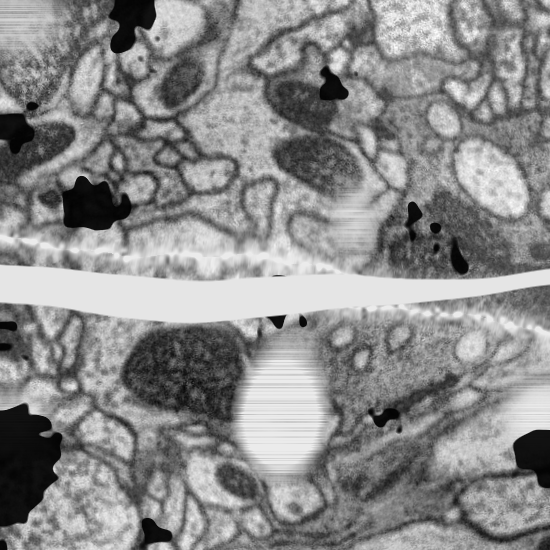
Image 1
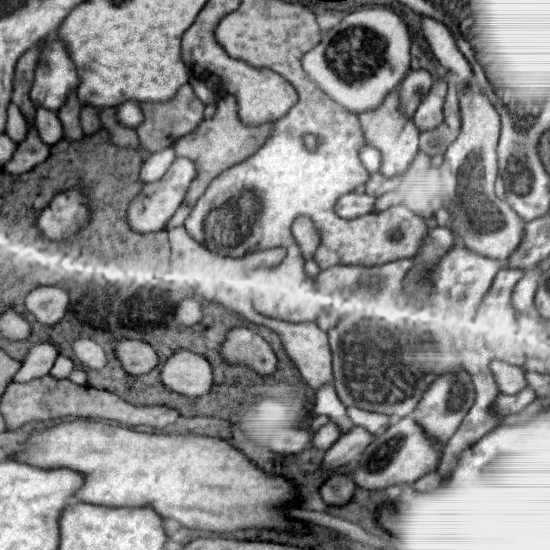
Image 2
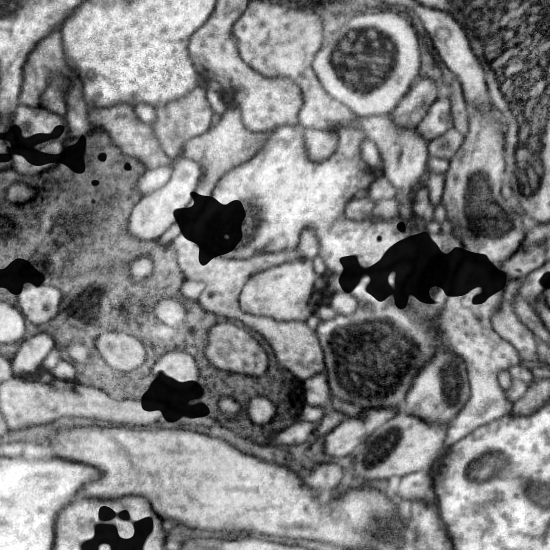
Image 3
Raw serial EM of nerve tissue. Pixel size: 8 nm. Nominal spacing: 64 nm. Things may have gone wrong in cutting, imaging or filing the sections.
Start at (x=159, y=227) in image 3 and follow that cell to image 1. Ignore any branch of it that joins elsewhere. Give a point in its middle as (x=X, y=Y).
(x=393, y=167)

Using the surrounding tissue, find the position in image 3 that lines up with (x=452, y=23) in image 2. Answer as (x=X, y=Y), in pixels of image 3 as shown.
(x=461, y=25)

